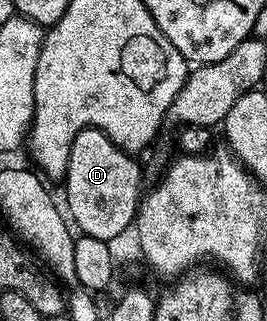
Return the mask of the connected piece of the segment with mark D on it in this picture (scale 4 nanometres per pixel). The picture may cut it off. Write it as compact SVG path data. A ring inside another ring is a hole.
M85 128L76 134L68 154L68 170L64 181L64 197L81 235L114 242L121 232L131 231L138 206L144 195L142 168L131 153L120 150L108 134L95 128Z

